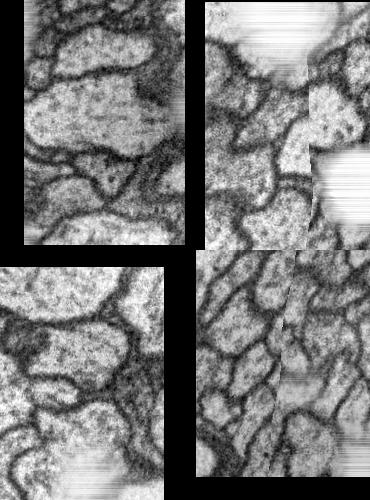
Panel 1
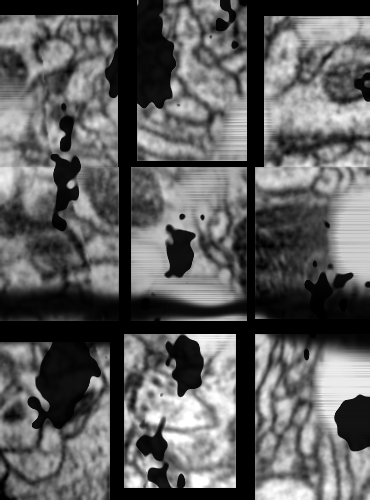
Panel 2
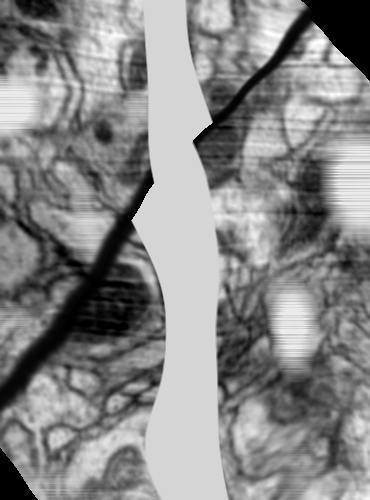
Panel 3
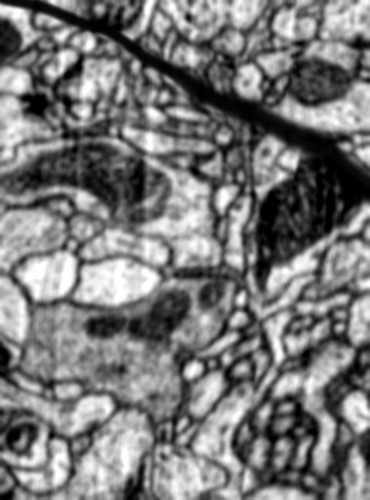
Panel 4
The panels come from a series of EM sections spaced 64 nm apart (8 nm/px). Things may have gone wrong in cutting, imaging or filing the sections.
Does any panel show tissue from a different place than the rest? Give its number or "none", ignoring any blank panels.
1

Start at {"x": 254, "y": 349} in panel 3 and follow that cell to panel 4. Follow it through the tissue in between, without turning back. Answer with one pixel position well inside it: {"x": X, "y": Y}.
{"x": 223, "y": 136}

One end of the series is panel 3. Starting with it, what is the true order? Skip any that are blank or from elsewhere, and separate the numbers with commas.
3, 2, 4

